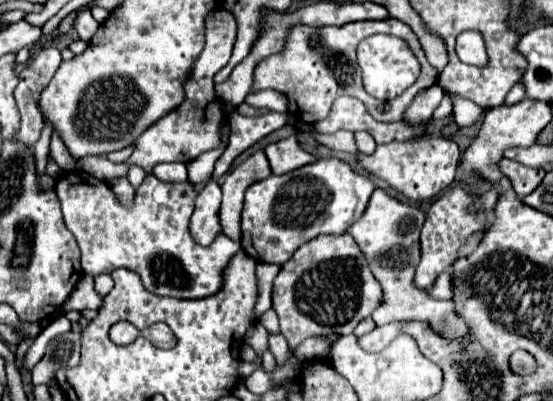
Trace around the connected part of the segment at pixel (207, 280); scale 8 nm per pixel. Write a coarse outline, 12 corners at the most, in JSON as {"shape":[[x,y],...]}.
{"shape":[[147,175],[124,209],[104,181],[58,179],[92,277],[200,299],[240,243],[188,233],[192,183]]}

